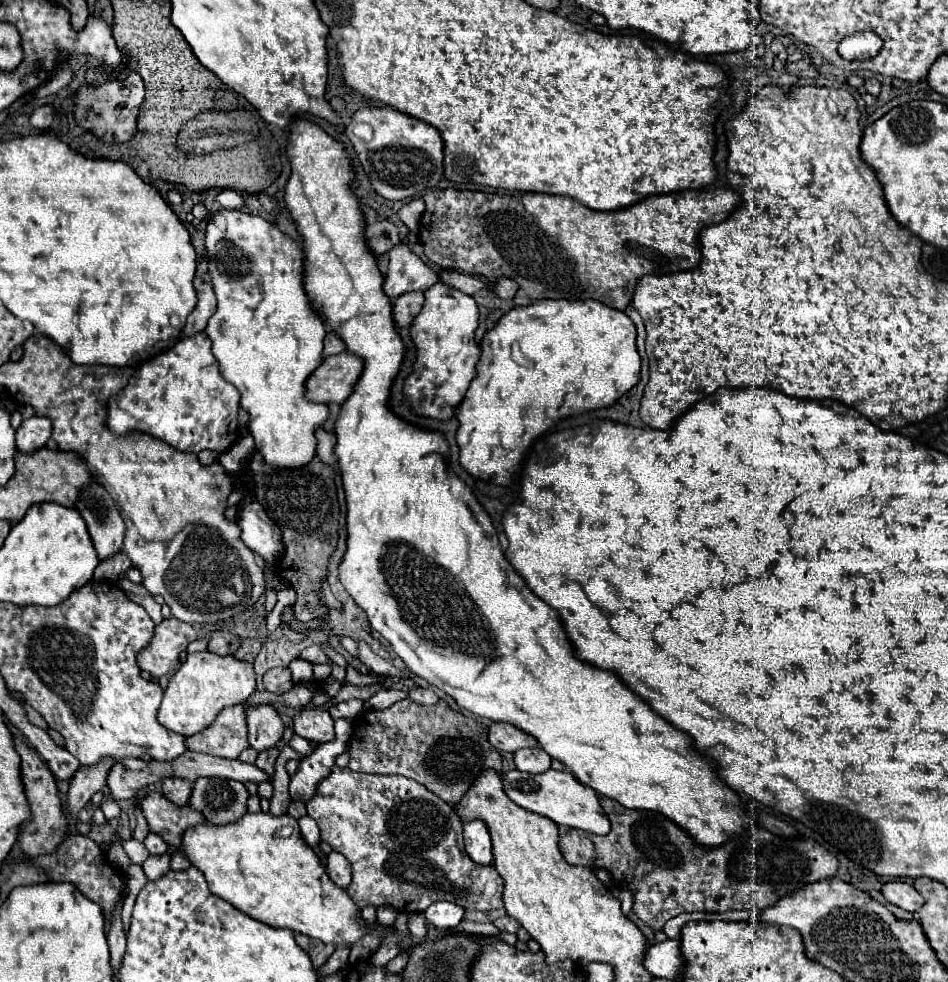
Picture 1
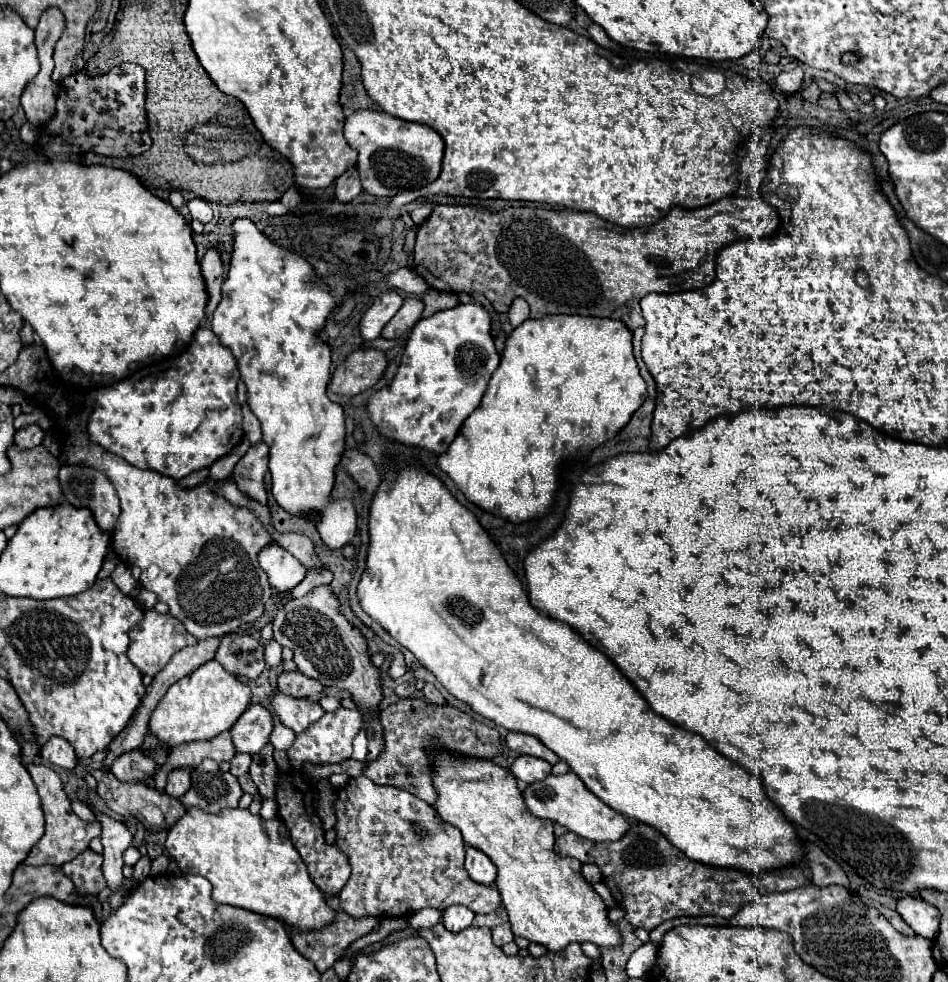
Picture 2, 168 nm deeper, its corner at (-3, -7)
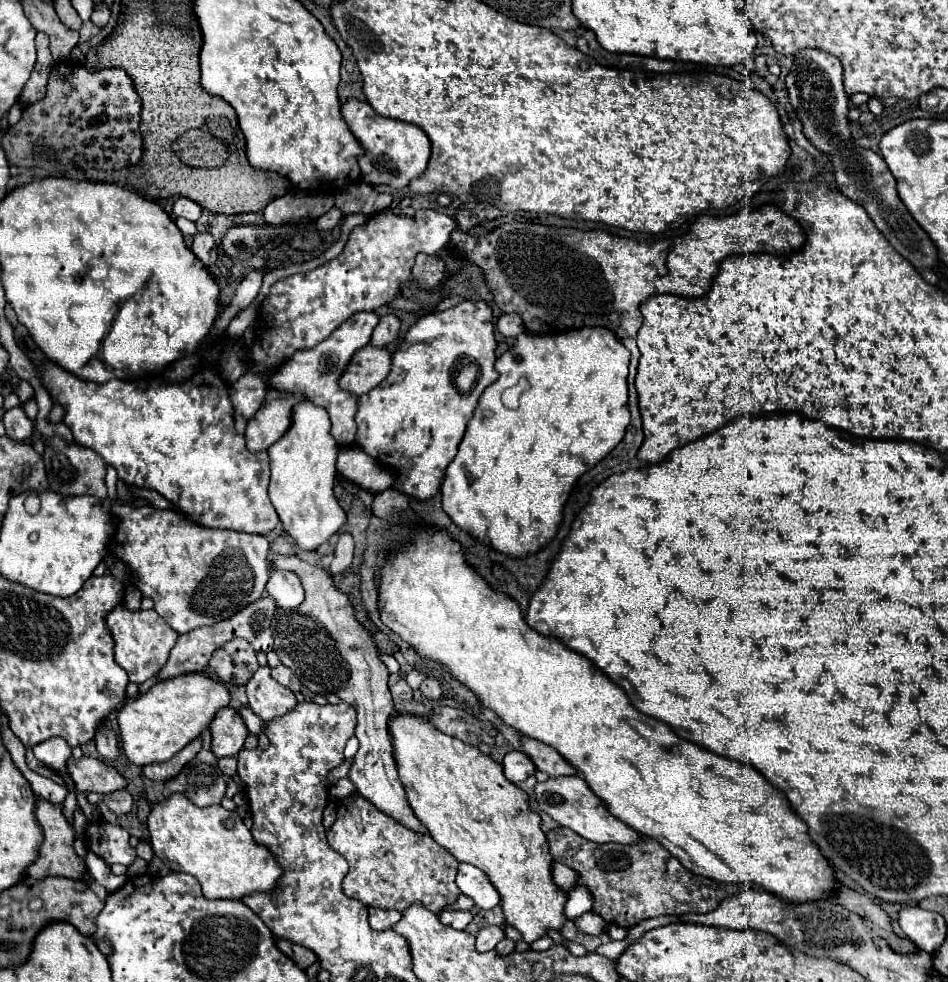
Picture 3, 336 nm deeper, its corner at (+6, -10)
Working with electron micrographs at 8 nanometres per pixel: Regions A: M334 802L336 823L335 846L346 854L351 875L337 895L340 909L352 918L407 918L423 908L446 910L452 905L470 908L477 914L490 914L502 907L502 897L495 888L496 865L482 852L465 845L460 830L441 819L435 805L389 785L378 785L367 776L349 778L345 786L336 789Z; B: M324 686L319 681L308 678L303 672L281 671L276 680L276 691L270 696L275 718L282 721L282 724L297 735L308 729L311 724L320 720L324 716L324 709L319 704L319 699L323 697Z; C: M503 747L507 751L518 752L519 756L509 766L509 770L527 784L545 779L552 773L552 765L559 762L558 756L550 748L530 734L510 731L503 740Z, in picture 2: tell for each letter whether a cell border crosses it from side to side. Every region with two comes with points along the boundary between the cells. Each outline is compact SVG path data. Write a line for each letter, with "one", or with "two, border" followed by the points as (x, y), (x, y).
A: two, border (466, 846), (464, 848), (464, 866), (469, 876), (476, 882), (493, 885)
B: two, border (276, 691), (297, 697), (318, 701)
C: two, border (519, 755), (536, 755), (545, 759), (551, 765)

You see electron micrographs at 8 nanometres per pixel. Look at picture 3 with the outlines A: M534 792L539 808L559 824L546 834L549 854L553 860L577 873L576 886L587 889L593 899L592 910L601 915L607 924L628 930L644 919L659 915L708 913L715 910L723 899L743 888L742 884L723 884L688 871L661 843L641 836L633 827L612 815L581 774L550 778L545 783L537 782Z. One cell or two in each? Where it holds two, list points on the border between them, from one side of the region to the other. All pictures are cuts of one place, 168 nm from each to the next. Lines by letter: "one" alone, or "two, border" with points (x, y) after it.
A: two, border (559, 826), (571, 828), (579, 835), (598, 843), (614, 841), (633, 844), (642, 836)

